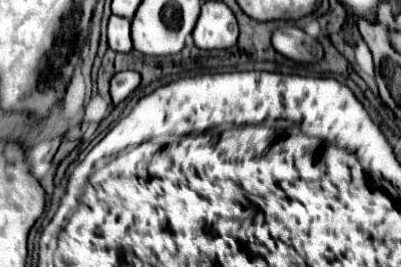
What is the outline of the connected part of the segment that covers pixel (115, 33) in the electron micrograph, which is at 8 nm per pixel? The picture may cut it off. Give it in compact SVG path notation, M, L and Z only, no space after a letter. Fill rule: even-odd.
M110 17L108 23L108 45L114 51L128 53L132 49L132 37L130 37L130 21L124 17Z

